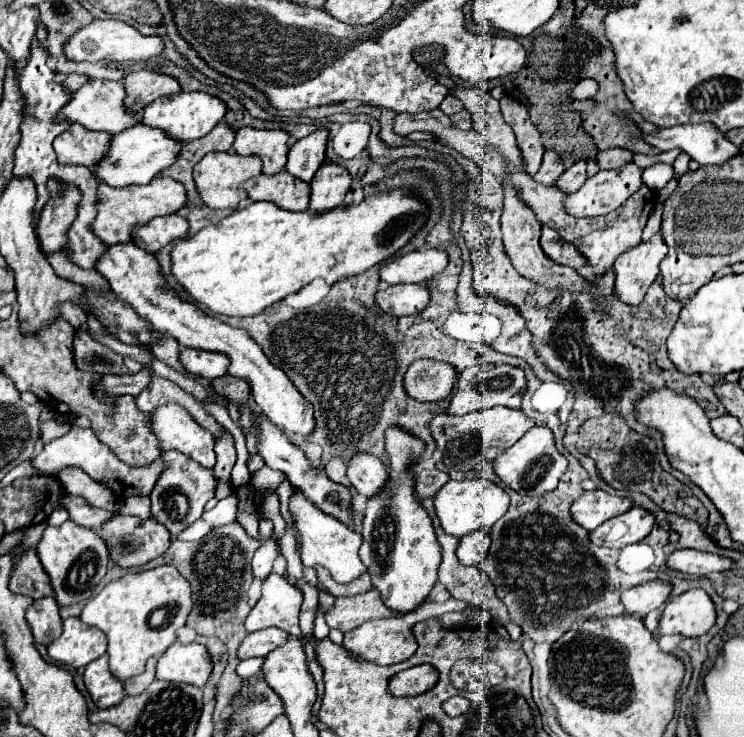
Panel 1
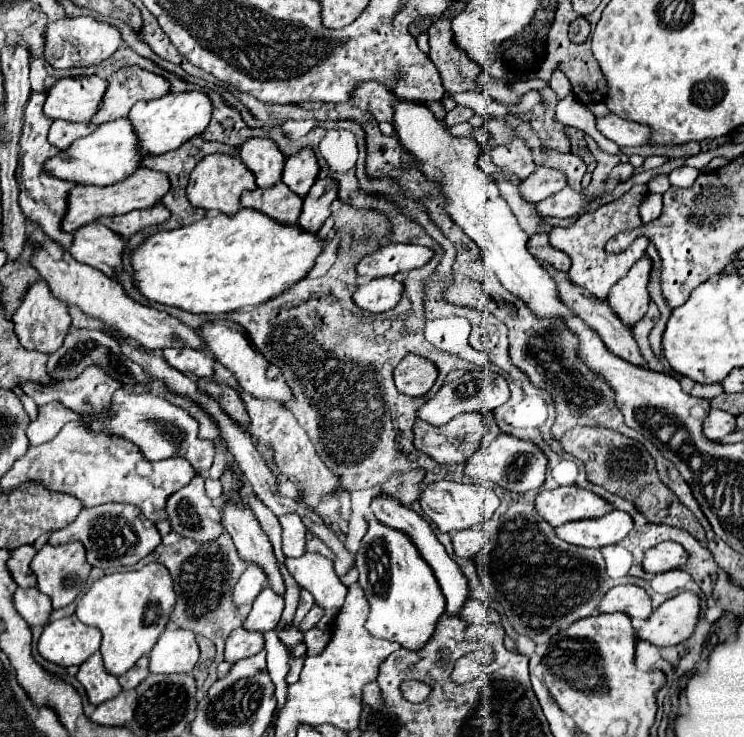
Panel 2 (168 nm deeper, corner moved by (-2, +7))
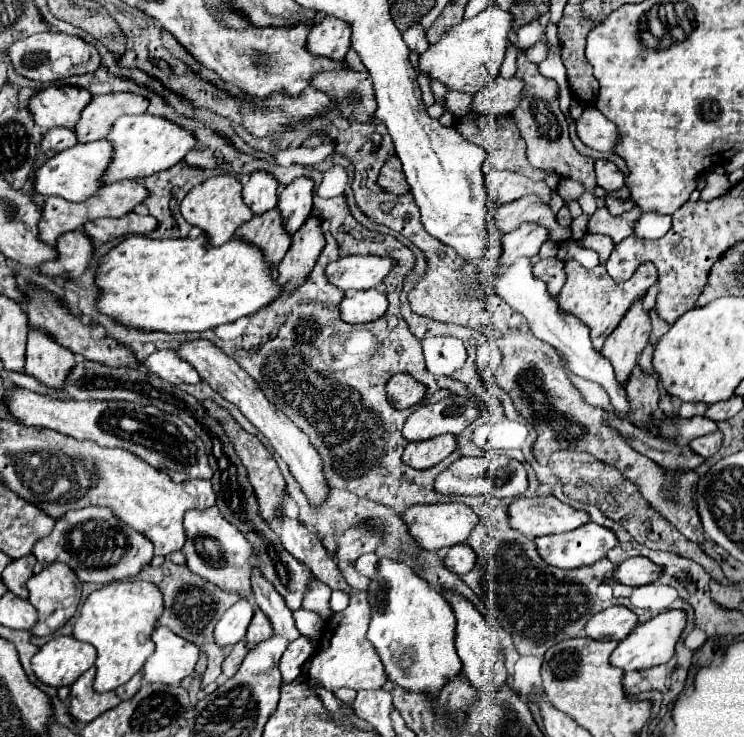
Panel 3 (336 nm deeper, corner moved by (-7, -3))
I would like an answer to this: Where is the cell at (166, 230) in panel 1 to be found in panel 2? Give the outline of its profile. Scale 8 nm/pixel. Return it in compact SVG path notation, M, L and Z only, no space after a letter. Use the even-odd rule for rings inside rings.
M159 204L155 208L133 210L133 212L127 212L123 216L113 216L109 220L105 218L101 222L111 226L111 230L115 230L117 234L123 234L125 238L129 238L129 236L135 236L137 232L141 232L143 228L167 222L169 216L171 216L171 212L167 212L167 208L163 204Z

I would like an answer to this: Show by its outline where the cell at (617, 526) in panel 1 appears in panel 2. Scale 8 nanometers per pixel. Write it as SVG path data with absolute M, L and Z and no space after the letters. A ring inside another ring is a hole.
M615 510L601 518L567 522L559 526L557 532L569 544L579 544L585 548L603 548L621 542L633 528L635 528L633 518L627 512Z

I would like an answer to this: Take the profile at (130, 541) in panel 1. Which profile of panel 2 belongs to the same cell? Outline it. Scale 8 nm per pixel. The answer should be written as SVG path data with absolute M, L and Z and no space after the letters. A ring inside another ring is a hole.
M103 504L95 508L85 508L71 526L51 534L51 544L81 540L87 548L87 560L99 568L117 568L117 566L135 566L141 558L151 554L161 544L161 534L157 526L147 520L139 508L129 504Z

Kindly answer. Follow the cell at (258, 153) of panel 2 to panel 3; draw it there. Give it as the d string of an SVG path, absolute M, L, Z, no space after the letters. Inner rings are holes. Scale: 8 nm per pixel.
M254 172L248 178L248 184L242 190L242 200L250 206L252 214L264 214L276 208L278 202L278 182L272 174Z

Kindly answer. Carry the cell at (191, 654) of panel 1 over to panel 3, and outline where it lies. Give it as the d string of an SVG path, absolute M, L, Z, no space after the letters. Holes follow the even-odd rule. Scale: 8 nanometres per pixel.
M156 626L150 638L154 642L154 654L142 668L146 682L178 684L192 674L198 660L198 646L192 646L192 642L172 634L164 626Z

